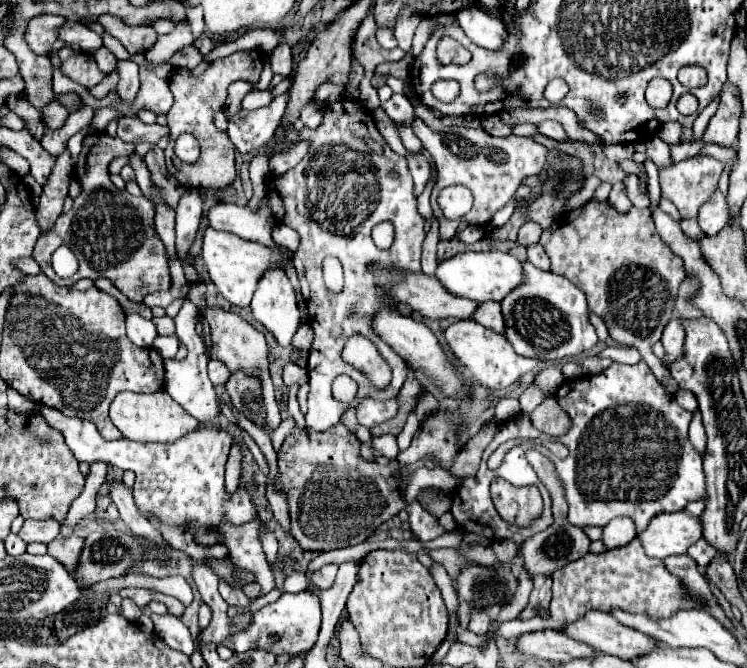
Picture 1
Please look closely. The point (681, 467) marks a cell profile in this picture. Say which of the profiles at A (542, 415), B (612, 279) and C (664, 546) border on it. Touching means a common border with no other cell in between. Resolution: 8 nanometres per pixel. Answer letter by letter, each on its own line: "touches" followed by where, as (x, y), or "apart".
A: touches (567, 413)
B: touches (656, 377)
C: touches (659, 514)

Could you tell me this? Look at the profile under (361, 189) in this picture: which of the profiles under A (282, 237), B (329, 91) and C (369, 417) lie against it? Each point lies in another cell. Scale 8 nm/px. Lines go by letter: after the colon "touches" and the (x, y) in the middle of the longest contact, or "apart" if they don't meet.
A: touches (295, 231)
B: touches (334, 100)
C: touches (378, 398)

